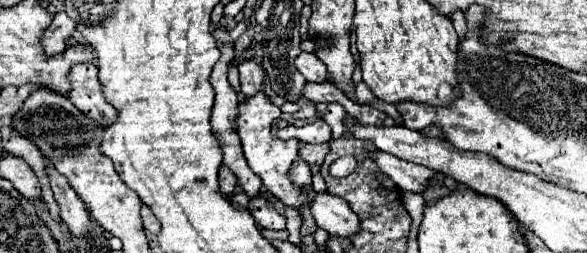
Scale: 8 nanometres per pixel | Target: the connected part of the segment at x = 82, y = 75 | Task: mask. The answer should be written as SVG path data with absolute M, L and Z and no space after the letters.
M85 61L85 63L73 65L69 71L69 83L71 83L71 89L67 97L77 109L81 109L91 119L101 121L101 125L113 123L113 119L117 117L117 111L113 111L113 107L109 107L109 103L105 103L101 95L95 63Z

